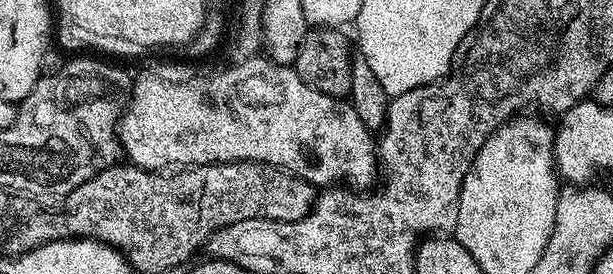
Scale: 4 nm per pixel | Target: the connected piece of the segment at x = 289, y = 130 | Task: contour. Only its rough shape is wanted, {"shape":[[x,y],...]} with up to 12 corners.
{"shape":[[269,57],[150,63],[116,134],[155,173],[370,189],[375,136]]}

